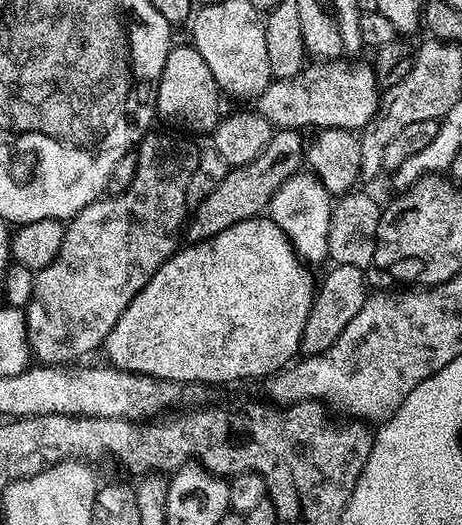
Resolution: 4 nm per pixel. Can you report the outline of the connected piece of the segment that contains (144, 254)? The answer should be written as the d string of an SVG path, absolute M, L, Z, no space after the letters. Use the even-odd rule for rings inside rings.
M149 133L144 136L136 144L135 154L137 157L137 168L135 169L135 177L131 181L131 185L127 185L125 191L119 191L110 194L110 199L106 197L94 198L93 202L86 203L82 211L76 212L65 223L65 232L63 233L63 245L59 245L59 251L55 253L55 259L51 261L42 271L36 272L33 276L33 288L31 289L31 301L23 309L25 313L25 332L27 333L27 341L29 342L29 354L38 364L41 365L69 365L74 361L81 361L84 355L89 355L93 350L100 348L106 337L111 333L111 329L115 327L115 321L119 321L119 317L123 313L123 309L127 309L127 305L131 305L131 301L138 293L147 285L147 281L151 281L151 277L155 277L157 270L173 256L174 251L178 250L177 234L182 234L183 228L187 223L187 204L185 202L185 190L189 184L191 173L195 173L195 165L199 165L199 157L201 151L189 139L180 139L177 135L153 135Z

